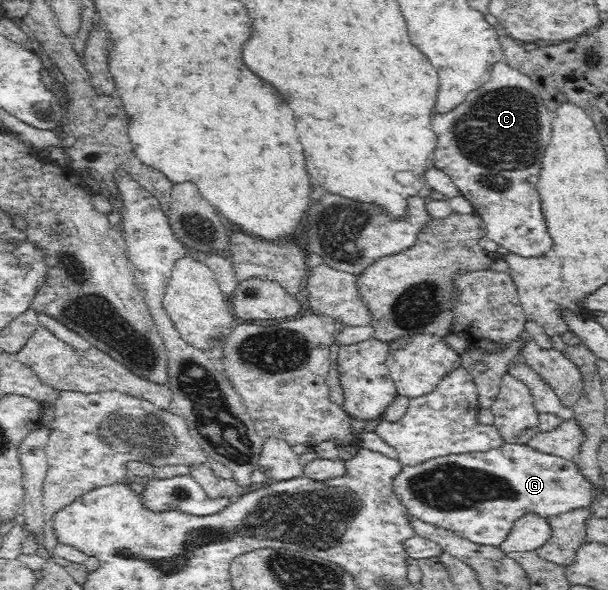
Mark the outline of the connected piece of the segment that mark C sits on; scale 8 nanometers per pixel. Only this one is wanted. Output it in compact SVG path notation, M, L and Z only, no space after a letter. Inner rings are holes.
M504 60L495 62L491 66L490 78L488 78L488 82L484 82L483 84L484 86L480 86L478 90L472 90L472 92L466 96L466 100L464 100L456 110L450 110L450 112L446 112L446 114L436 114L436 116L432 118L432 128L434 128L436 136L438 136L438 146L436 146L436 150L433 152L433 164L453 180L453 183L459 188L460 194L470 202L473 206L473 210L476 210L476 212L482 216L481 219L486 227L487 237L490 238L490 240L499 244L503 250L519 256L542 256L542 254L546 254L546 251L550 250L553 240L547 231L547 224L542 212L542 203L539 192L536 189L536 184L540 174L542 150L546 148L550 139L553 114L545 105L544 100L542 100L540 96L540 91L538 91L536 85L534 85L534 81L529 75L519 71L516 67L510 66L504 62ZM480 184L482 184L482 186L486 184L486 188L490 188L490 190L468 190L468 188L472 188L472 186L476 188L476 186L480 186Z

